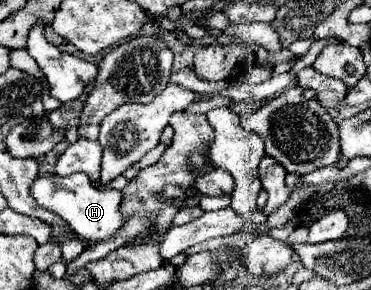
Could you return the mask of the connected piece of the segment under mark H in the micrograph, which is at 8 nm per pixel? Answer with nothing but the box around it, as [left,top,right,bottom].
[30,173,124,243]

